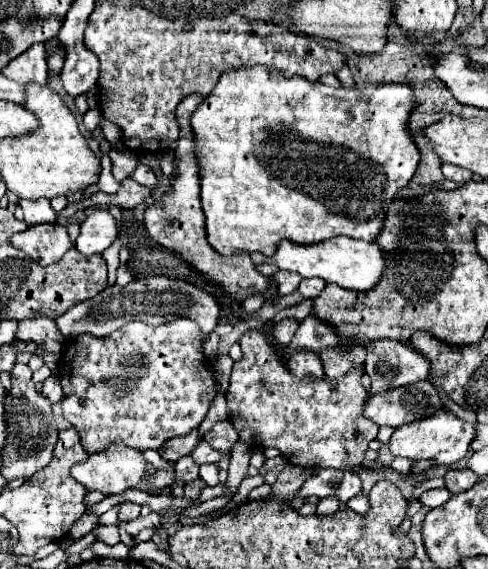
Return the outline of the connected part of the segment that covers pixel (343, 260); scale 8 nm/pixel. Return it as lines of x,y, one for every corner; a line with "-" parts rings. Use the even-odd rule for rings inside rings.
342,235
322,241
322,243
312,243
312,245
298,245
298,243
290,243
286,239
278,245
278,251
271,257
255,252
251,254
251,259
255,264
272,263
284,271
296,271
302,277
320,277
326,283
336,283
336,285
340,285
344,289
352,289
352,291
372,289
384,271
384,257
376,243
358,241
358,239
350,239
350,237
342,237

